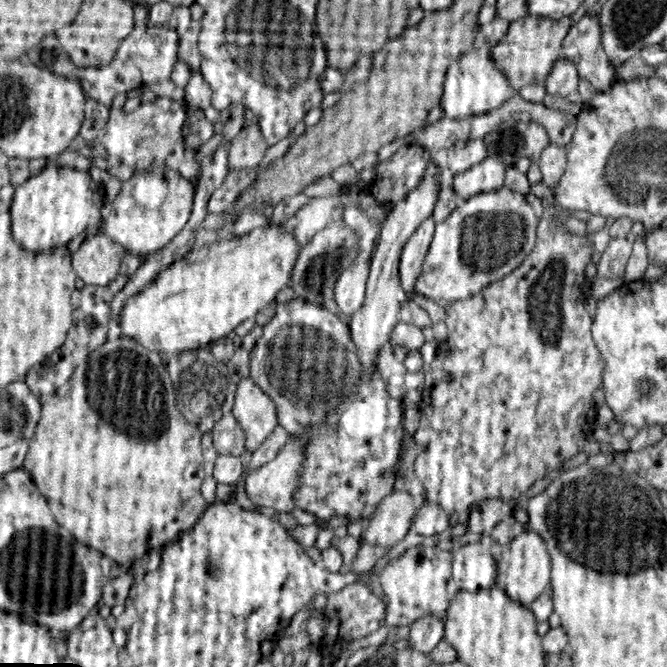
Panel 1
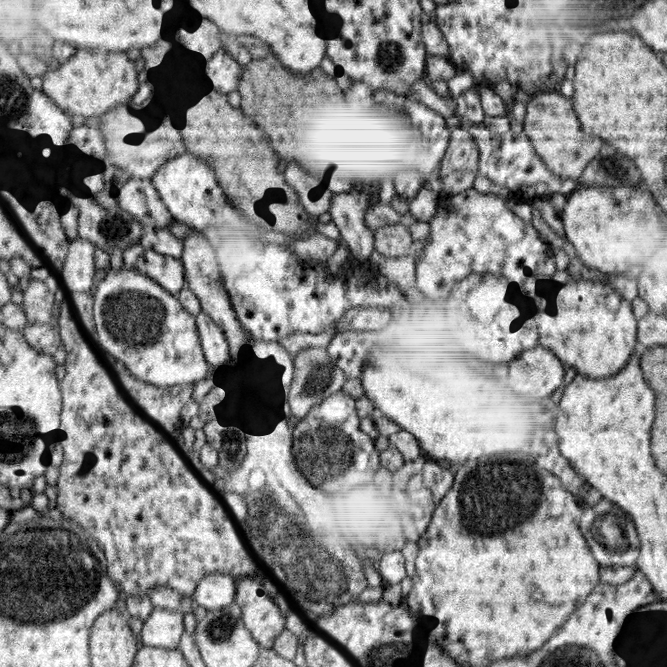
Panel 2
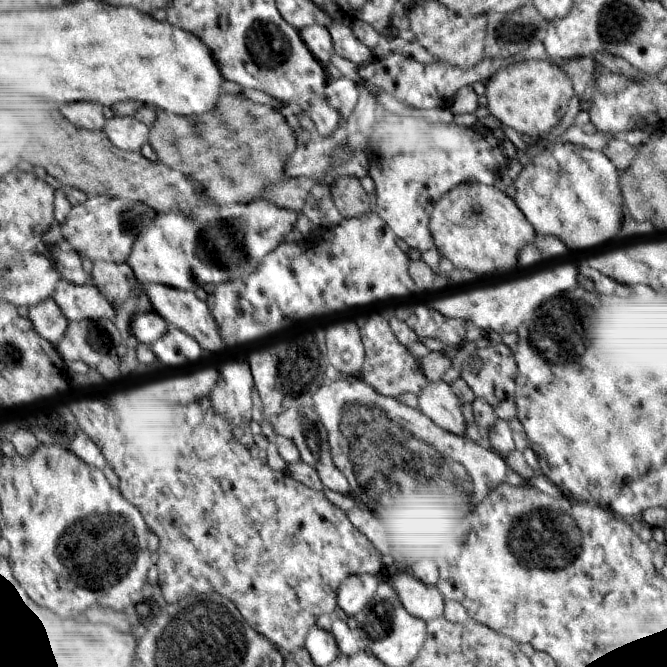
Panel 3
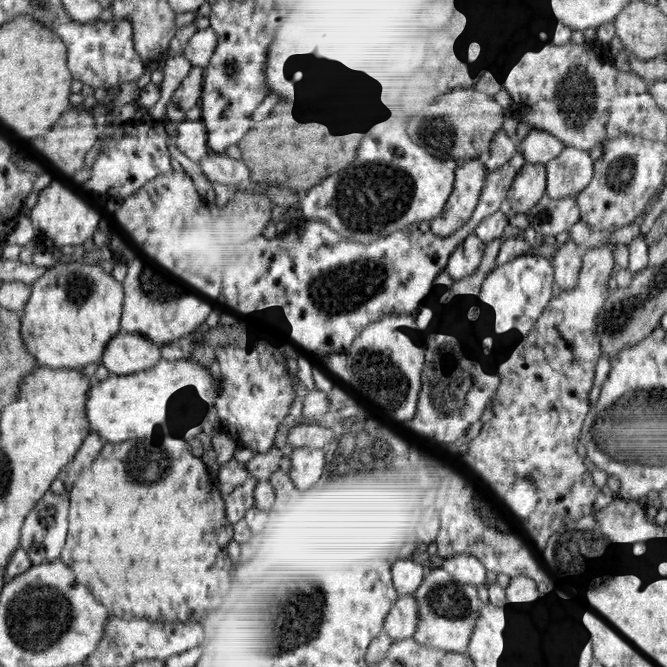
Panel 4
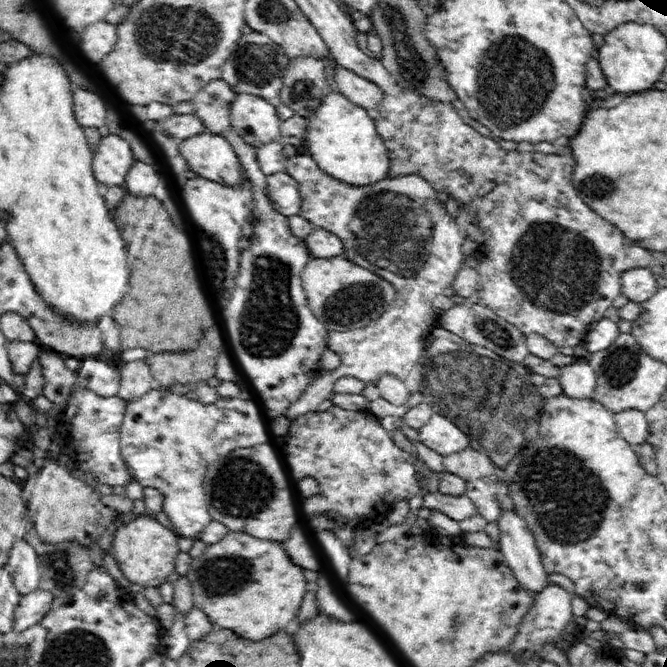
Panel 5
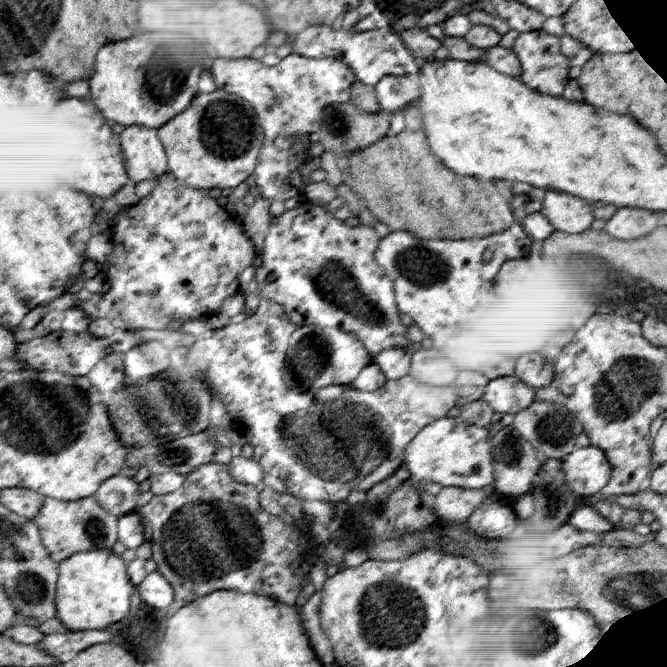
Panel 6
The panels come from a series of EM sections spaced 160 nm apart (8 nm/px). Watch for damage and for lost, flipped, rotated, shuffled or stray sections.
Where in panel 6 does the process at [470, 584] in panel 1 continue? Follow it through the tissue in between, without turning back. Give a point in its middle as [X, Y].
[155, 590]

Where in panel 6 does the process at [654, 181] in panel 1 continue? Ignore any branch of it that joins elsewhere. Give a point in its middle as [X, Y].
[586, 471]

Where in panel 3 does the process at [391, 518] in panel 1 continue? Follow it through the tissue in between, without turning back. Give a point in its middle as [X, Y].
[426, 603]

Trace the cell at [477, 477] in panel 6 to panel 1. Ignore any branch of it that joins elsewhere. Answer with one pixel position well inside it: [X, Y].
[488, 238]

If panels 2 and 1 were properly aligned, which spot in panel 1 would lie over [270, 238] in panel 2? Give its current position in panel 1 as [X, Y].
[366, 148]

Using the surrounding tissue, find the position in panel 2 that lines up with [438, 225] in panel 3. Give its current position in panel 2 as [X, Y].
[458, 305]

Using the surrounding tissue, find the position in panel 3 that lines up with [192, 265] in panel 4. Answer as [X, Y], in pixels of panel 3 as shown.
[412, 205]

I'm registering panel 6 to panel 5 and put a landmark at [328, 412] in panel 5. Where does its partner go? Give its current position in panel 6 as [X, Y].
[236, 276]

